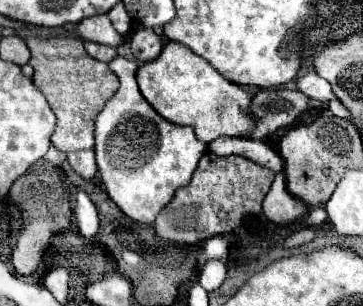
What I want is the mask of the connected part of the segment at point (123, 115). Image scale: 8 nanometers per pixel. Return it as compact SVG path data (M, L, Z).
M116 57L108 63L120 81L120 89L106 103L96 119L96 163L102 183L118 209L136 223L152 225L176 189L190 183L190 177L208 145L196 139L192 127L178 127L162 119L142 97L136 83L138 63Z

